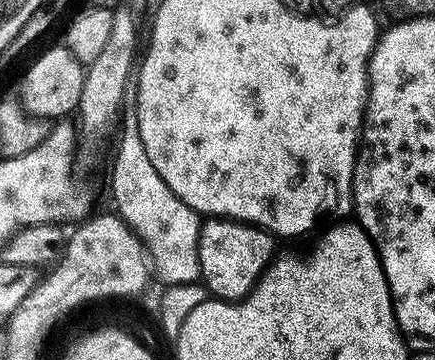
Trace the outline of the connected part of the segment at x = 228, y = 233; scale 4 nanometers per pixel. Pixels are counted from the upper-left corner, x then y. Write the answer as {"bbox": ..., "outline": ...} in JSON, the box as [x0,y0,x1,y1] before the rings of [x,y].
{"bbox":[199,219,277,302],"outline":[[[207,219],[199,238],[201,283],[215,300],[237,302],[253,292],[266,269],[277,255],[277,237],[256,228],[254,225],[240,224],[232,220]]]}

